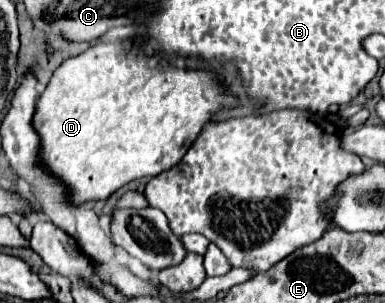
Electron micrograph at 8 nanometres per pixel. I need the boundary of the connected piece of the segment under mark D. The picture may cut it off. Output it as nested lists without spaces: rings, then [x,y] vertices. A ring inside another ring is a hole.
[[[111,42],[111,44],[97,44],[93,48],[89,48],[87,52],[65,60],[55,74],[51,76],[45,92],[39,96],[37,106],[35,106],[35,132],[39,132],[39,138],[43,140],[43,148],[39,148],[41,156],[43,156],[43,168],[47,168],[47,172],[51,172],[51,176],[59,176],[59,180],[63,180],[63,184],[67,184],[67,196],[71,196],[73,204],[87,204],[91,200],[107,200],[117,188],[121,188],[123,184],[135,180],[135,178],[143,178],[143,176],[157,176],[159,172],[165,172],[167,168],[173,168],[183,156],[185,150],[191,146],[191,142],[195,140],[195,136],[201,132],[203,124],[223,106],[231,106],[235,104],[233,98],[225,96],[221,92],[221,88],[217,86],[217,82],[213,80],[211,74],[203,72],[203,70],[179,70],[177,66],[169,66],[169,64],[159,64],[155,68],[147,66],[147,58],[139,60],[139,58],[129,58],[129,52],[133,50],[131,42]]]

